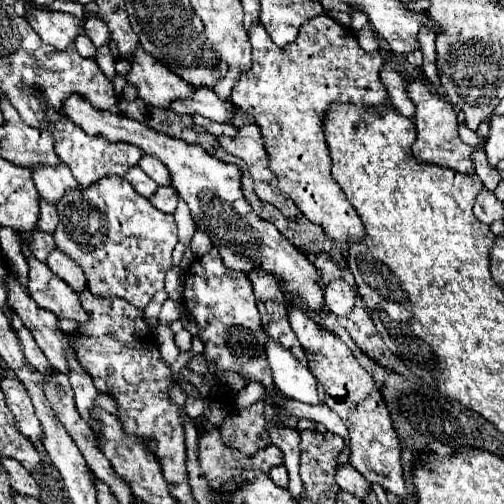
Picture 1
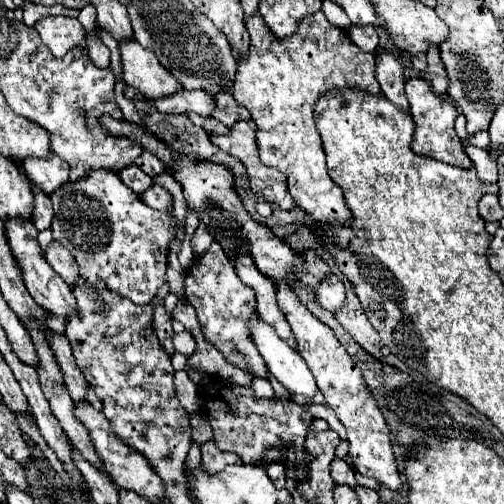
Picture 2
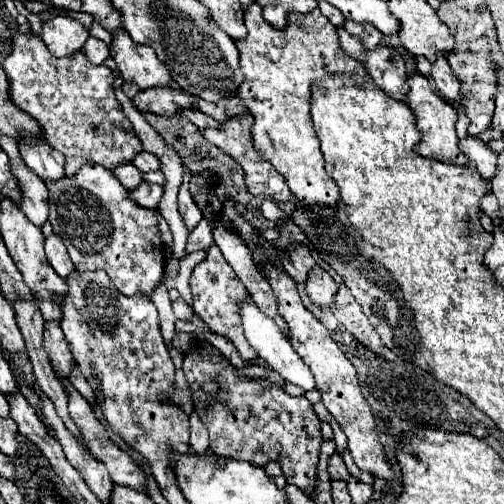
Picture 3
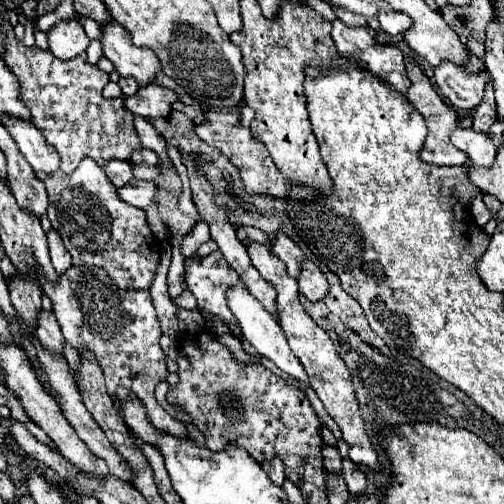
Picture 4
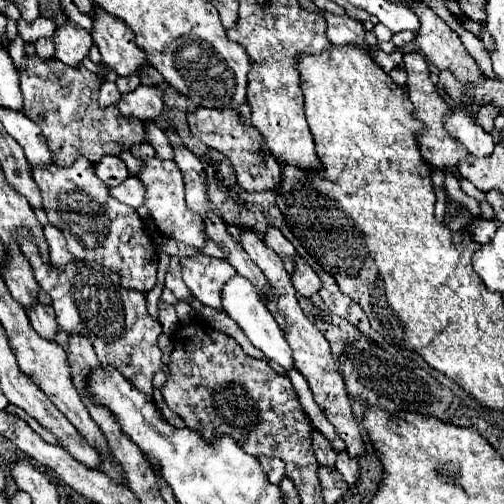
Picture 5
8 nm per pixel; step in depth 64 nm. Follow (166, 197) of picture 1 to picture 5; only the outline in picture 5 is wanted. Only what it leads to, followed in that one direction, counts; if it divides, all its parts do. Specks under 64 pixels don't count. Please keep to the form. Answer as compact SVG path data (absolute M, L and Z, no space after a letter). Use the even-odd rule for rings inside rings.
M128 176L120 186L110 188L110 194L112 194L116 200L120 200L120 202L132 206L132 208L140 208L140 206L144 206L144 202L146 202L144 184L142 184L140 180L136 180L136 176Z

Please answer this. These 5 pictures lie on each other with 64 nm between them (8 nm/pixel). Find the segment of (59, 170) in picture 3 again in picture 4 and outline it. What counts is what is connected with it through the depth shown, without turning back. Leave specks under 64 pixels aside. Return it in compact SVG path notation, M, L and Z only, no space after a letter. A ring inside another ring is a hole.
M4 120L6 130L16 140L22 156L28 160L34 172L52 174L60 168L60 156L58 152L44 140L40 130L34 124L24 124L20 120Z

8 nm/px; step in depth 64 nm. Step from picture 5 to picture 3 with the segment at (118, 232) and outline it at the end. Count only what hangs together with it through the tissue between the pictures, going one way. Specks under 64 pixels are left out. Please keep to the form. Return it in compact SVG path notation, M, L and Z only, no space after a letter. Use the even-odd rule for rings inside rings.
M86 164L86 168L80 170L74 178L56 180L46 186L50 192L48 220L54 228L54 234L60 236L64 246L68 248L70 258L78 272L104 270L110 276L110 280L116 284L116 290L120 290L124 296L134 296L134 294L150 296L154 288L158 288L158 284L164 278L164 250L162 250L156 210L138 206L130 198L130 192L116 180L114 172L108 172L98 164Z

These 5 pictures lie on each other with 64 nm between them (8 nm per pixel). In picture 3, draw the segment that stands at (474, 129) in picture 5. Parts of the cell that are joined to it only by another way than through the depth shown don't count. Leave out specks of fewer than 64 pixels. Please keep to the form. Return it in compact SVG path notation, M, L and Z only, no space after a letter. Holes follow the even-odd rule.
M474 136L464 138L458 144L460 144L460 150L468 156L468 160L474 162L482 178L492 180L496 174L496 154L480 138L474 138Z

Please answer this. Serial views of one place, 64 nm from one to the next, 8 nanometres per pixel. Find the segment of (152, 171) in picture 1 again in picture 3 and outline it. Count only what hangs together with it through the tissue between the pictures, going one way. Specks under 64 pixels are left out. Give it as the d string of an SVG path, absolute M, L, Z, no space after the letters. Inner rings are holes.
M142 150L140 156L136 156L136 160L132 160L134 166L138 166L142 172L152 172L152 170L160 170L160 160L152 154Z

